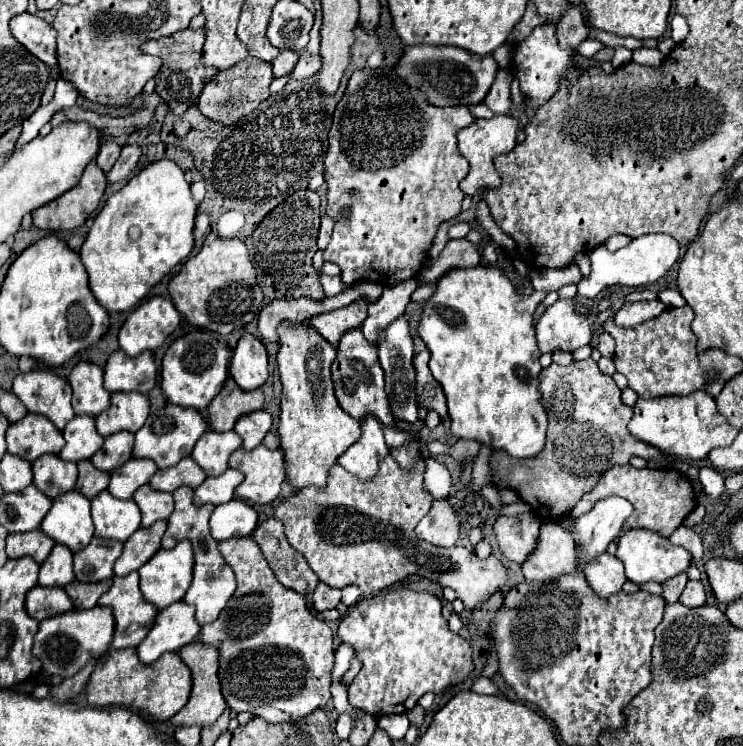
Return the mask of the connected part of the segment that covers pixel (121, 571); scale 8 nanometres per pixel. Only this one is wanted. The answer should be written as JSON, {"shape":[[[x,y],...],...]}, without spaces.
{"shape":[[[157,521],[151,527],[137,529],[123,547],[121,557],[115,563],[115,575],[123,577],[131,571],[137,571],[141,565],[145,565],[161,547],[161,537],[165,533],[167,521]]]}

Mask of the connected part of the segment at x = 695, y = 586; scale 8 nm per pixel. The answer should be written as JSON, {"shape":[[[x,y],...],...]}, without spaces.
{"shape":[[[689,581],[685,585],[685,591],[681,593],[679,603],[687,605],[687,607],[701,607],[701,605],[705,605],[705,589],[703,589],[701,581]]]}

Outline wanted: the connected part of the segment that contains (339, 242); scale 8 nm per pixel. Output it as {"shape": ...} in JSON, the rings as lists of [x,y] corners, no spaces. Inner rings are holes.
{"shape":[[[365,67],[365,69],[353,71],[353,75],[349,79],[349,85],[345,89],[345,95],[337,103],[337,109],[335,109],[335,115],[333,115],[333,125],[331,125],[331,131],[329,131],[329,151],[327,151],[327,157],[325,157],[325,181],[329,185],[327,215],[335,221],[331,241],[325,249],[325,261],[331,261],[331,263],[341,267],[341,281],[343,281],[345,287],[351,287],[357,281],[373,281],[373,283],[379,283],[383,287],[393,287],[397,283],[403,283],[407,279],[415,279],[419,275],[423,263],[429,257],[429,249],[433,245],[433,239],[435,239],[435,233],[437,233],[439,225],[461,213],[461,201],[463,201],[465,193],[459,189],[459,181],[465,179],[465,175],[469,173],[469,163],[457,149],[457,131],[469,127],[469,123],[473,123],[473,121],[475,121],[475,117],[471,115],[469,107],[435,107],[427,101],[427,97],[419,89],[409,87],[389,67],[379,67],[379,69]],[[343,209],[349,209],[349,213],[341,215]]]}

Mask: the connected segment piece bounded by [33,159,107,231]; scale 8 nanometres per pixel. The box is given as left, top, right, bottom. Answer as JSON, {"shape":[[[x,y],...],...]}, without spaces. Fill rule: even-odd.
{"shape":[[[93,159],[87,165],[81,181],[73,189],[69,189],[69,193],[63,193],[49,205],[33,211],[35,227],[45,231],[71,231],[81,227],[87,217],[99,207],[105,187],[107,177]]]}

